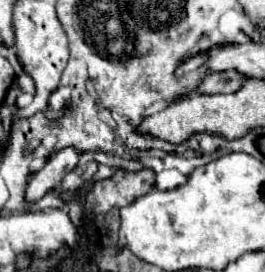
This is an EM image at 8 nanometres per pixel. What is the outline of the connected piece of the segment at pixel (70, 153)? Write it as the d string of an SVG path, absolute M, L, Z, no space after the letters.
M65 148L53 158L49 158L47 164L29 180L25 188L25 200L37 202L49 190L55 190L61 184L63 176L77 166L77 160L79 160L79 152L75 148Z

